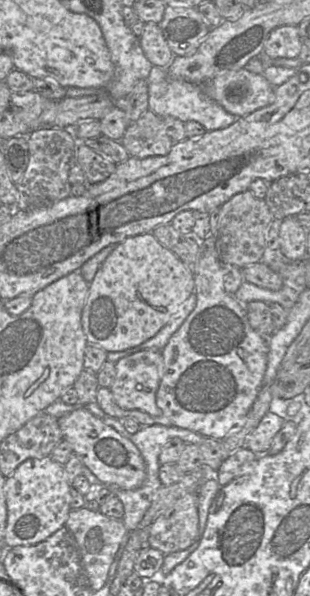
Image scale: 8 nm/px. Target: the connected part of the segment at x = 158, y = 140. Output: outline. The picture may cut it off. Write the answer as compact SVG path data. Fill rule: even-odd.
M151 111L129 124L119 141L130 157L136 158L166 155L174 145L164 131L161 117Z

